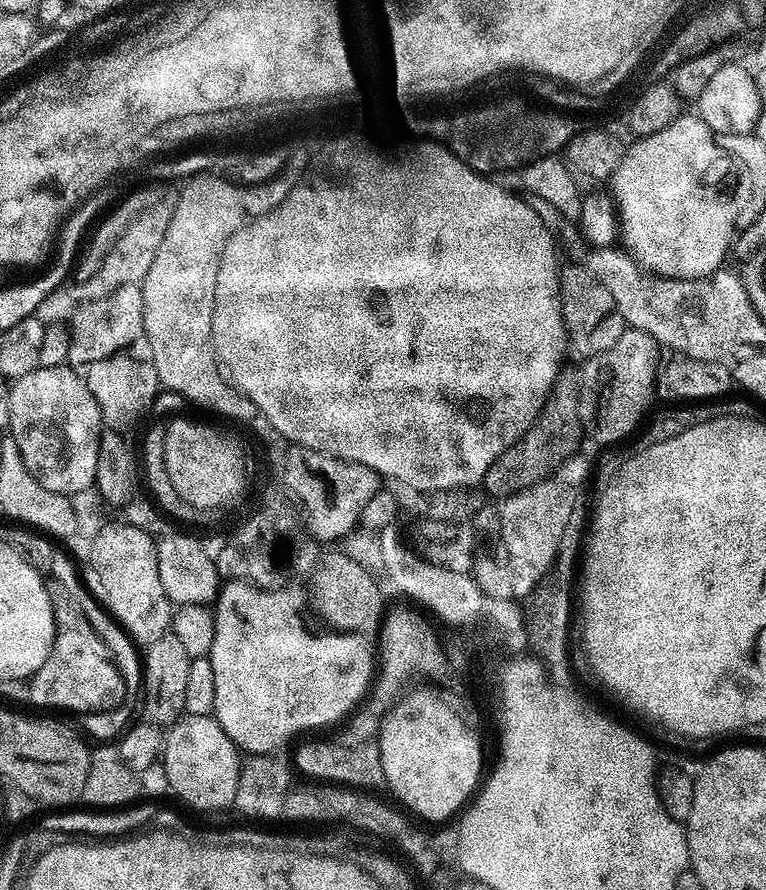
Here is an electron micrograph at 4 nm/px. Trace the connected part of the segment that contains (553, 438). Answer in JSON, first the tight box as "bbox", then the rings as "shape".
{"bbox":[483,378,582,500],"shape":[[[567,378],[561,379],[552,390],[552,395],[544,403],[544,408],[538,414],[538,418],[526,430],[526,434],[510,450],[506,450],[486,470],[483,491],[489,492],[489,497],[496,500],[505,500],[508,496],[518,494],[538,482],[542,482],[552,472],[558,470],[566,461],[577,455],[576,448],[582,441],[580,422],[576,419],[576,393],[577,389]]]}

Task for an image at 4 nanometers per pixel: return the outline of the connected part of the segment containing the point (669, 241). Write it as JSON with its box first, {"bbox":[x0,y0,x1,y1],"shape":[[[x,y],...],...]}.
{"bbox":[614,114,744,279],"shape":[[[680,114],[658,134],[629,143],[621,155],[614,177],[619,235],[631,257],[649,272],[672,279],[701,279],[720,270],[728,252],[730,256],[732,227],[737,227],[744,208],[739,192],[742,176],[716,137],[699,115]]]}

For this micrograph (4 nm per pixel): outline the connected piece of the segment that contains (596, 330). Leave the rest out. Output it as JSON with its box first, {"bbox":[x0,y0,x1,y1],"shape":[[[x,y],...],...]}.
{"bbox":[559,262,626,358],"shape":[[[564,262],[559,265],[559,270],[560,309],[564,315],[564,329],[568,332],[571,351],[576,351],[580,358],[587,358],[610,350],[610,346],[614,346],[614,342],[618,342],[626,330],[613,295],[594,278],[590,270],[584,268],[583,263]]]}

